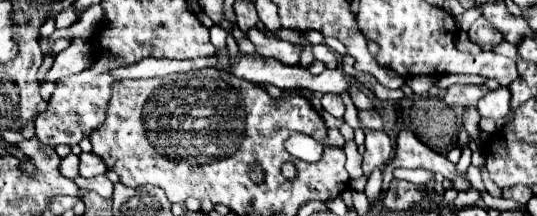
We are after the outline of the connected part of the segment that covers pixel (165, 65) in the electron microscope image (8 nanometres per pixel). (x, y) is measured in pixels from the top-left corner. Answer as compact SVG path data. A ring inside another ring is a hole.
M202 57L183 61L168 61L168 59L142 59L134 65L128 67L118 67L110 71L116 81L120 79L142 79L142 77L166 77L174 73L186 73L190 70L200 70L203 68L218 68L219 63L215 57Z

